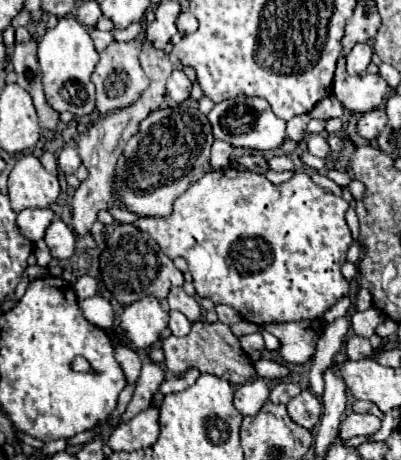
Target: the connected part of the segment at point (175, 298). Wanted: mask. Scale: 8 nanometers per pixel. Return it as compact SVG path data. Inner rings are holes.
M172 288L168 294L168 306L170 310L178 310L182 312L190 322L200 320L200 304L194 296L184 294L182 288Z

